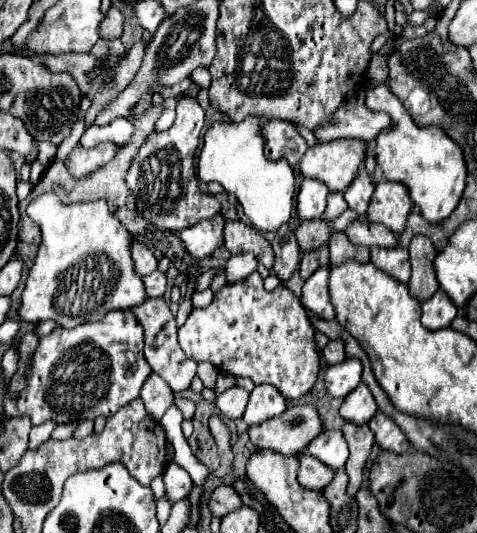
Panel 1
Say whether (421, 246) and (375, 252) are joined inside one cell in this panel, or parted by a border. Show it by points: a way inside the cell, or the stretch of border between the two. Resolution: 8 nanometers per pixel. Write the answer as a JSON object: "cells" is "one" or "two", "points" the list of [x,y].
{"cells":"two","points":[[407,249],[409,251],[409,260],[411,263],[411,277],[407,284]]}

